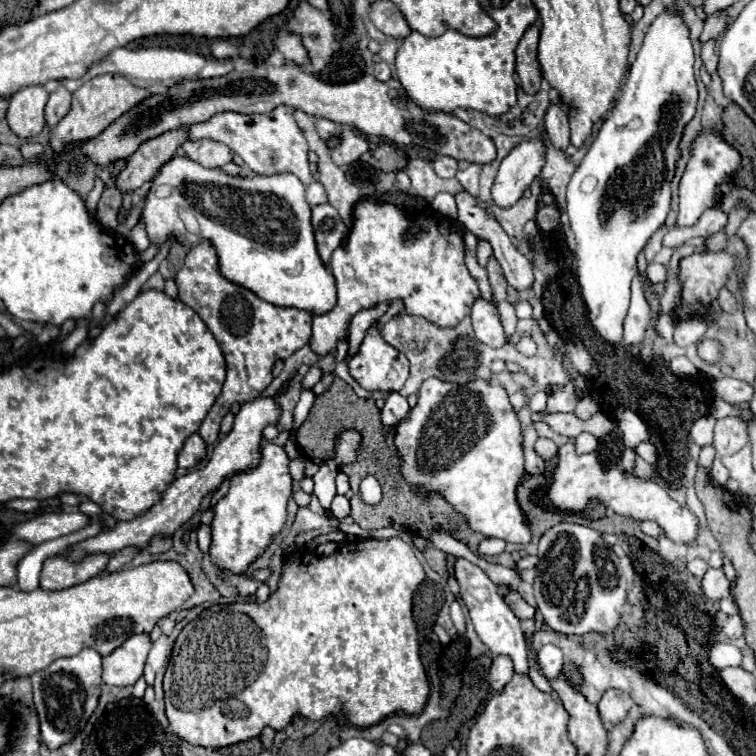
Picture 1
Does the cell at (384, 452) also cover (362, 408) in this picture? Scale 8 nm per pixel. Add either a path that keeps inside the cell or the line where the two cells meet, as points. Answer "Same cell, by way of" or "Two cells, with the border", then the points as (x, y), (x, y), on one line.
Same cell, by way of (369, 432)

